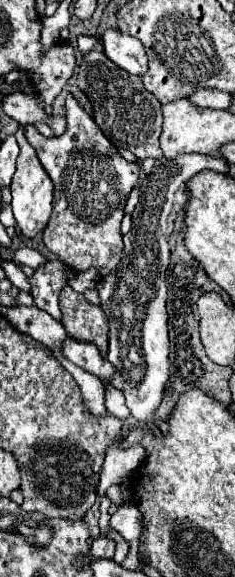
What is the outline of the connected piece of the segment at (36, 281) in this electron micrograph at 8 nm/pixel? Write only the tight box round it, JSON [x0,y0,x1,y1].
[29,259,69,321]

